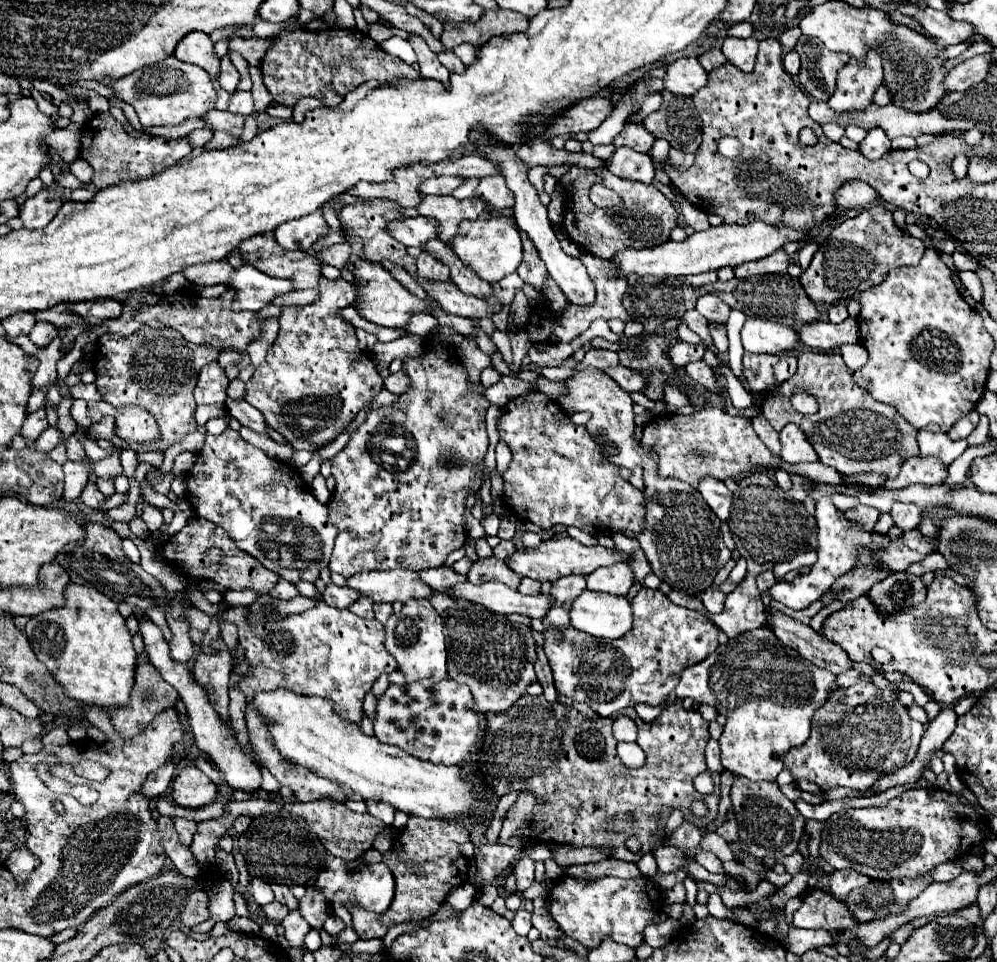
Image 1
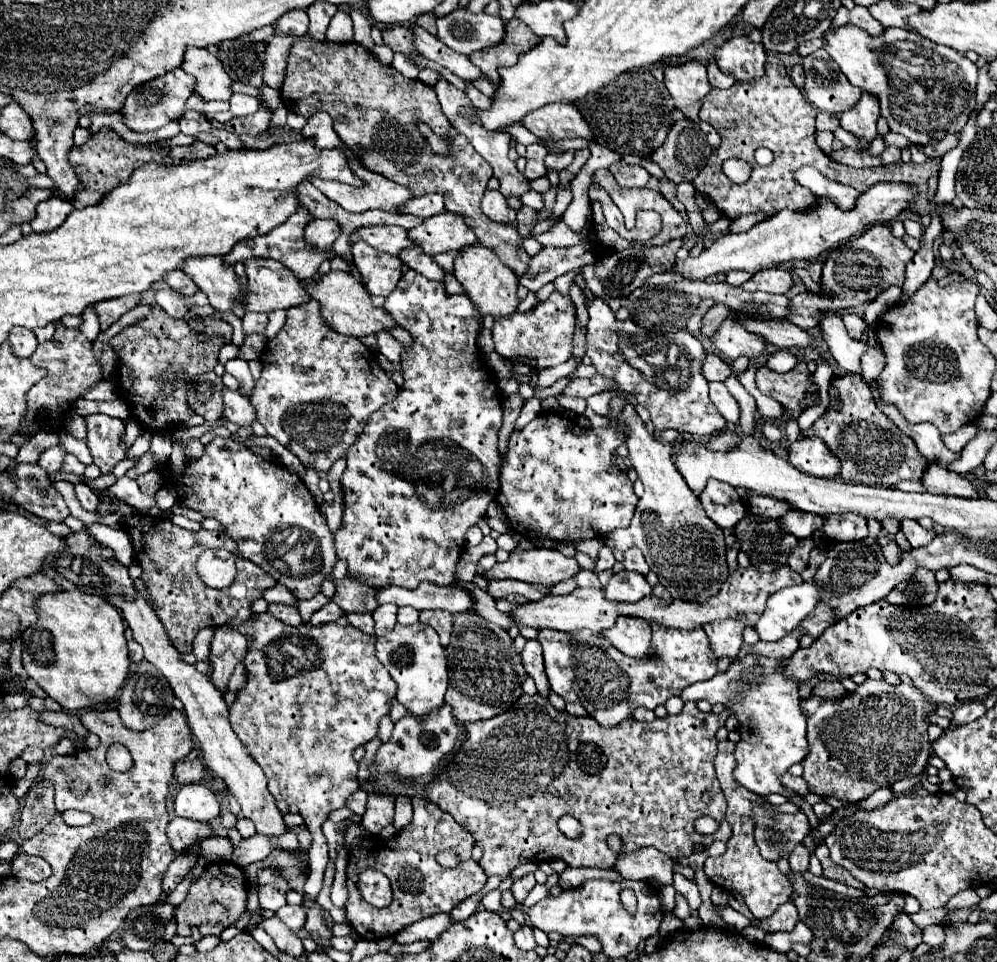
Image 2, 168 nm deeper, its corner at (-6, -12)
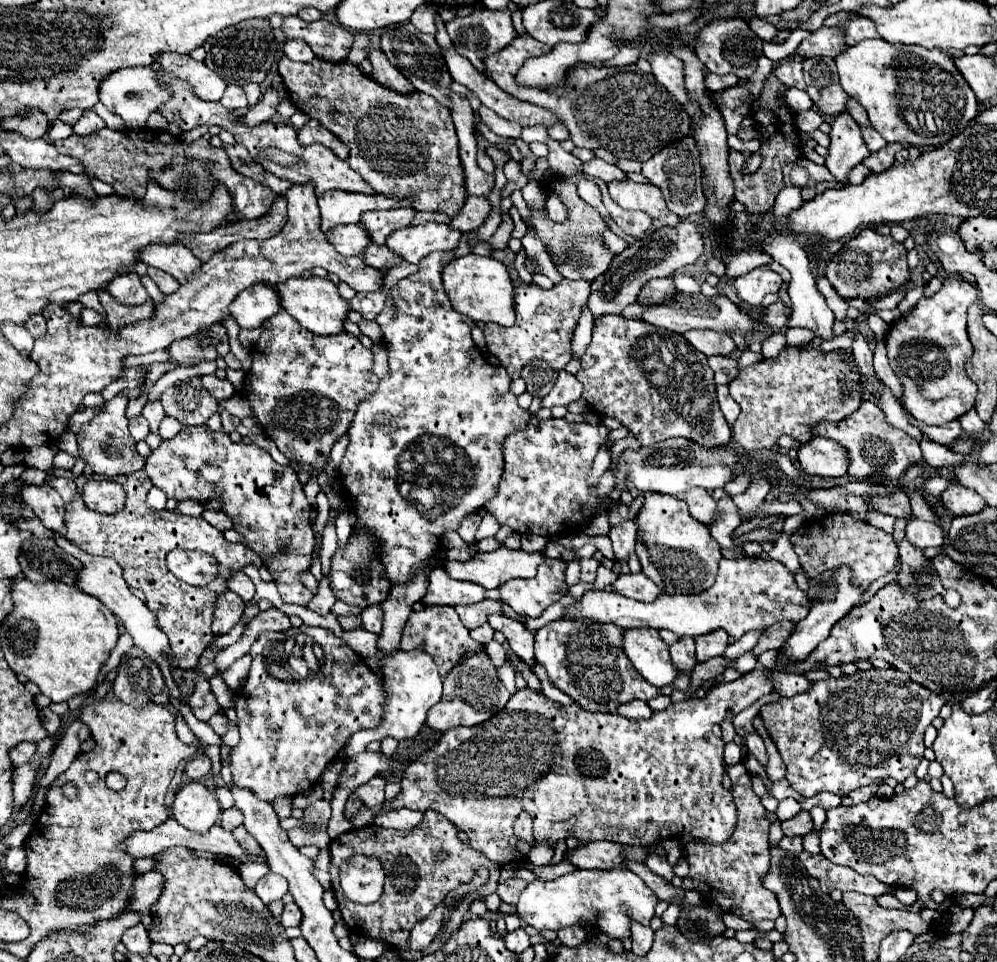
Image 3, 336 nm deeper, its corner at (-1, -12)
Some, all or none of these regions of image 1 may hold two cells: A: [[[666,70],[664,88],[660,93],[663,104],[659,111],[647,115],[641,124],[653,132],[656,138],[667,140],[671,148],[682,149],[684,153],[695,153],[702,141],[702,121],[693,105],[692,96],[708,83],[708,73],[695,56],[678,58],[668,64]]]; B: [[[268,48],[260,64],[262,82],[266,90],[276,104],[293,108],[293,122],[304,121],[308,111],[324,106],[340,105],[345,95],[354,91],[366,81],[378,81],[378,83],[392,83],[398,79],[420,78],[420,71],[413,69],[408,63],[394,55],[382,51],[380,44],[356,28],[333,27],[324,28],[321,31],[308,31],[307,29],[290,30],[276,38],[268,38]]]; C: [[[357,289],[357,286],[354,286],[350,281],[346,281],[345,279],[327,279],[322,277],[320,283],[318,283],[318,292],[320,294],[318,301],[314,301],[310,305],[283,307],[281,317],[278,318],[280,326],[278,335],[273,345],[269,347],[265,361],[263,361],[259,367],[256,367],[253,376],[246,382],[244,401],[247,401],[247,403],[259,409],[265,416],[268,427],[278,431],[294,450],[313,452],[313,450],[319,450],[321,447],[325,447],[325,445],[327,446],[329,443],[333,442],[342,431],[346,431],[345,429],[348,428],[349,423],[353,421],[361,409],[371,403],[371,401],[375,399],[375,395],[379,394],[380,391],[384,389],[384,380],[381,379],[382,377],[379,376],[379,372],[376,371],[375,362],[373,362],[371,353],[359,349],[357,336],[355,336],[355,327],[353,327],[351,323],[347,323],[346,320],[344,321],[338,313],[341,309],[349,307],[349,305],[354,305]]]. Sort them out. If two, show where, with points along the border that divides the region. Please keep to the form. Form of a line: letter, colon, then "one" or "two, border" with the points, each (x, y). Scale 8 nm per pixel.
A: two, border (664, 88), (666, 87), (675, 94), (691, 96)
B: two, border (324, 105), (315, 96), (307, 95), (303, 96), (292, 107)
C: one

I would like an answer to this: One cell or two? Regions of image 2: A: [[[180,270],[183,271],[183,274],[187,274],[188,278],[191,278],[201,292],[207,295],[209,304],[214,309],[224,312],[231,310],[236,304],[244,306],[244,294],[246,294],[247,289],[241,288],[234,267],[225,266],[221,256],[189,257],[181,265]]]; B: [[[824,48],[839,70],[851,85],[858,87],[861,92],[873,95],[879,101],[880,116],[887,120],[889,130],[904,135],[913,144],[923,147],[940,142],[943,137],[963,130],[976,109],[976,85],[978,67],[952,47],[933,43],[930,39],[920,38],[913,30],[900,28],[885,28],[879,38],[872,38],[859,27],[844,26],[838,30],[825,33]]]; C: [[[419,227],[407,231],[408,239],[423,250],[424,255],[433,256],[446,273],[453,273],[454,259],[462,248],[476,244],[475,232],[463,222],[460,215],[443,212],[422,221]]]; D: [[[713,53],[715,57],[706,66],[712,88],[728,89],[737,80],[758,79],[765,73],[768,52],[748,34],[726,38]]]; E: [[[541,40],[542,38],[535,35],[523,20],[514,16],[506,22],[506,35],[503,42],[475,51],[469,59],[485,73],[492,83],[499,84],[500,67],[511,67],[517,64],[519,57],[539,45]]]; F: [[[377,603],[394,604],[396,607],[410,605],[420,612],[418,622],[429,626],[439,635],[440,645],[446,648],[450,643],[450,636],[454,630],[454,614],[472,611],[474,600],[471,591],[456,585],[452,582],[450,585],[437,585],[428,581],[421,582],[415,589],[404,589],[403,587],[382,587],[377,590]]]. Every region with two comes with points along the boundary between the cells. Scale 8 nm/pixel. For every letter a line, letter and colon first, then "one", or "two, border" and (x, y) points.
A: one
B: one
C: two, border (461, 249), (455, 248), (437, 252), (433, 256)
D: two, border (711, 60), (721, 71), (737, 79)
E: one
F: two, border (420, 612), (426, 609), (443, 609), (449, 610), (453, 614)

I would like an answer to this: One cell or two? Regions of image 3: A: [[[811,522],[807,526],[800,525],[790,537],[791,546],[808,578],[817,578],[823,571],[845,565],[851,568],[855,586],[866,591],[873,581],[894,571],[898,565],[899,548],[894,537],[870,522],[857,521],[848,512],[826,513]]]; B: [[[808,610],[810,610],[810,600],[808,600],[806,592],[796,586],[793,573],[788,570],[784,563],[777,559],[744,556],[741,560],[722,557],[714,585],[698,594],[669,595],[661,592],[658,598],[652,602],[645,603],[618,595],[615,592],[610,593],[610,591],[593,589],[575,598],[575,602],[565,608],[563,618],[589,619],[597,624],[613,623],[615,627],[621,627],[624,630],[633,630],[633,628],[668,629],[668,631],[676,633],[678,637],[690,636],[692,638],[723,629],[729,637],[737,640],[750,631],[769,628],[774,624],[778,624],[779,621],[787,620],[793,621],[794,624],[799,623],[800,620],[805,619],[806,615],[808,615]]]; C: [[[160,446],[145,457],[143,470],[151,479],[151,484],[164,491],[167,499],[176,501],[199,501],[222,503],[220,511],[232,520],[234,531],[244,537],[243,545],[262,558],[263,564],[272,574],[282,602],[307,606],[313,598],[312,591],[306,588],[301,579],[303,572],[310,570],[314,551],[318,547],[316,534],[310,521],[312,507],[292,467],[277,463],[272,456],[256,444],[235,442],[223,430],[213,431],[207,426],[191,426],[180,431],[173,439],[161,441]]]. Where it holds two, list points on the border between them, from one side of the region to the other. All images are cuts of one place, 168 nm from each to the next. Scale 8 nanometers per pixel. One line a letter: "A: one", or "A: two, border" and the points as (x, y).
A: one
B: one
C: one

